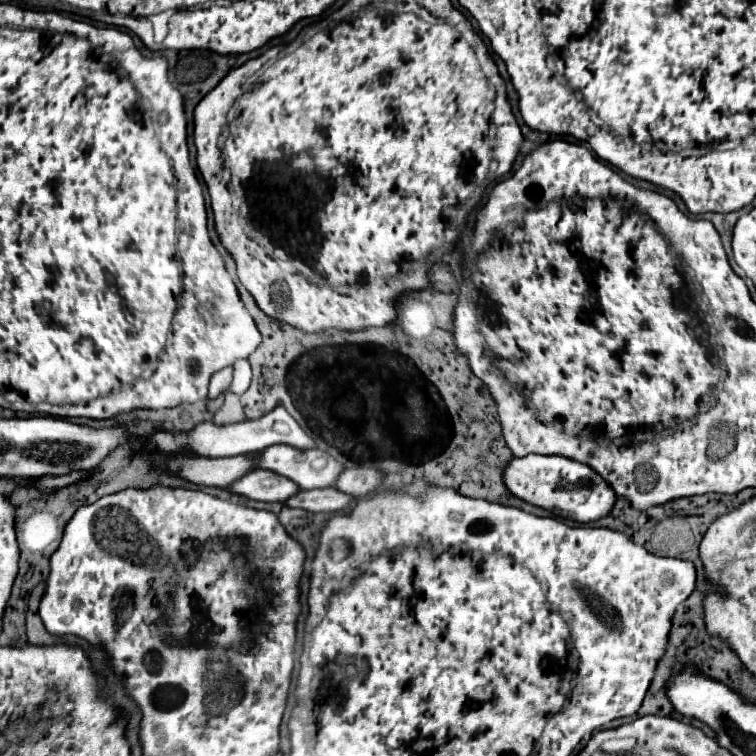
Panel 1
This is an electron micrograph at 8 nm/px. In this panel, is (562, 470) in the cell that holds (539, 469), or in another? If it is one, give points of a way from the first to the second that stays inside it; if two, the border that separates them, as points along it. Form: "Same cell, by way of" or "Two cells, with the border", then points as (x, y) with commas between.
Same cell, by way of (566, 465)

